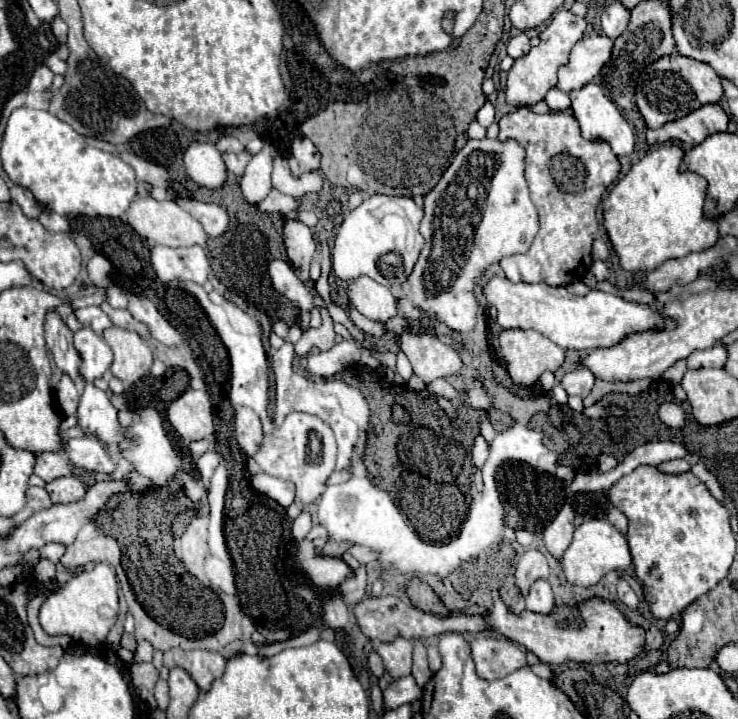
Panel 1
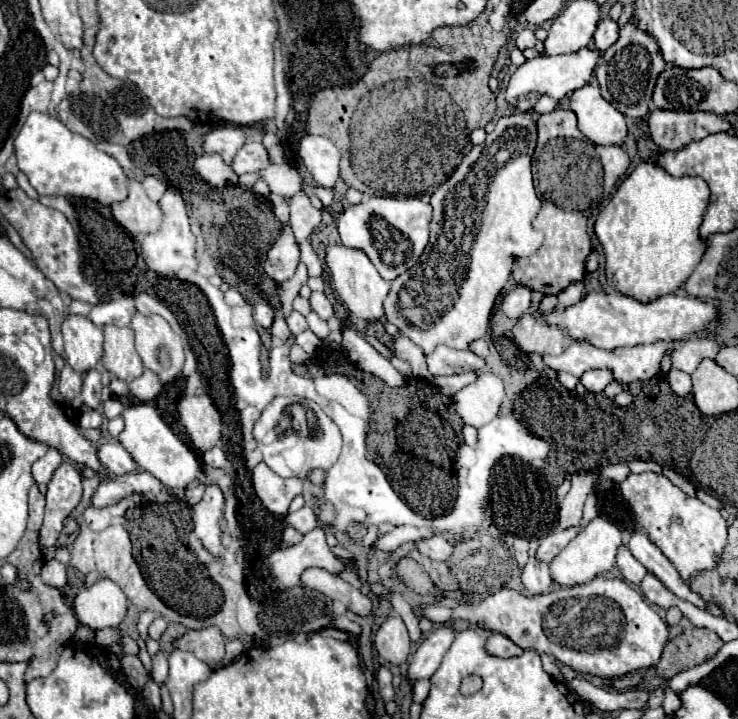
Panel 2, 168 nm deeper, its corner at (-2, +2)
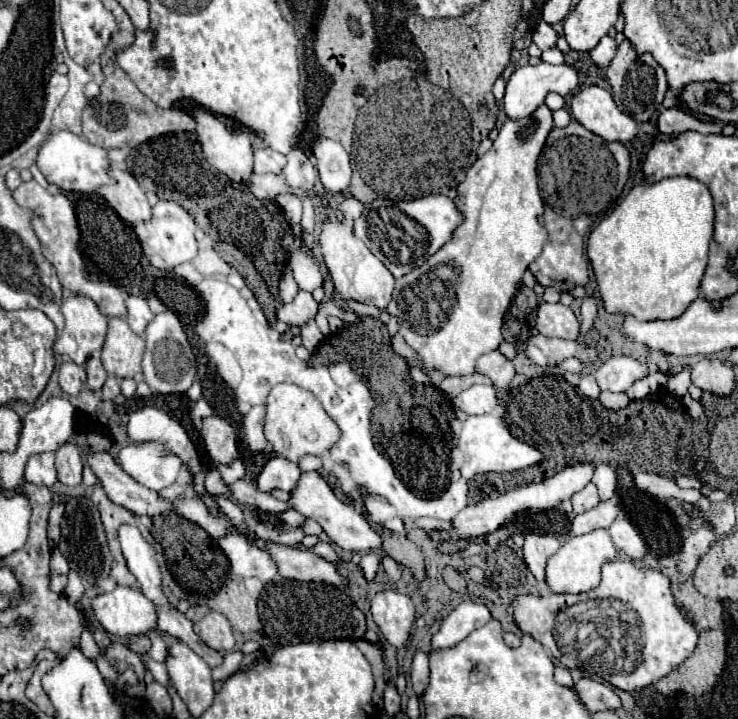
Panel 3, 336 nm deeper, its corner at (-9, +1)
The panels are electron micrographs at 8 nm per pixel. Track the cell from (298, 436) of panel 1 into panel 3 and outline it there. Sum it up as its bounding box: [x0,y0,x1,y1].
[265,385,339,463]

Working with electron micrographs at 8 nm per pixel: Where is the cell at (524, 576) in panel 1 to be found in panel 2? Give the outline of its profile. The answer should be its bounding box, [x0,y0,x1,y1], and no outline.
[536,526,580,564]

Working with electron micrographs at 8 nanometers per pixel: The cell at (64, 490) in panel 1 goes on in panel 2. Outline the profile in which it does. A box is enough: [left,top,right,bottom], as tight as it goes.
[39,462,82,552]

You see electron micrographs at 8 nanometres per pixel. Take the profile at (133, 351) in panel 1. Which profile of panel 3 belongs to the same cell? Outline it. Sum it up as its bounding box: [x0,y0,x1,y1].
[101,319,145,379]

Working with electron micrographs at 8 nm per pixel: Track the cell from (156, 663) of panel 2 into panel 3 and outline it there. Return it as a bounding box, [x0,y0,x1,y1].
[91,585,167,661]

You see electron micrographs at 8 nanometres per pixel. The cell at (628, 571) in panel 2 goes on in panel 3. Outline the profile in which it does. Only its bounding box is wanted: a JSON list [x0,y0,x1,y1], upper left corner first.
[609,517,645,559]

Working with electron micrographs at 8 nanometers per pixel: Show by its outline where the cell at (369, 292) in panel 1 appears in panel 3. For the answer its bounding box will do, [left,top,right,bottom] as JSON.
[319,217,395,309]

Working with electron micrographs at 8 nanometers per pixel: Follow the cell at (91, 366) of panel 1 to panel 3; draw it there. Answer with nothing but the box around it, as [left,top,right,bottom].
[55,295,107,365]

